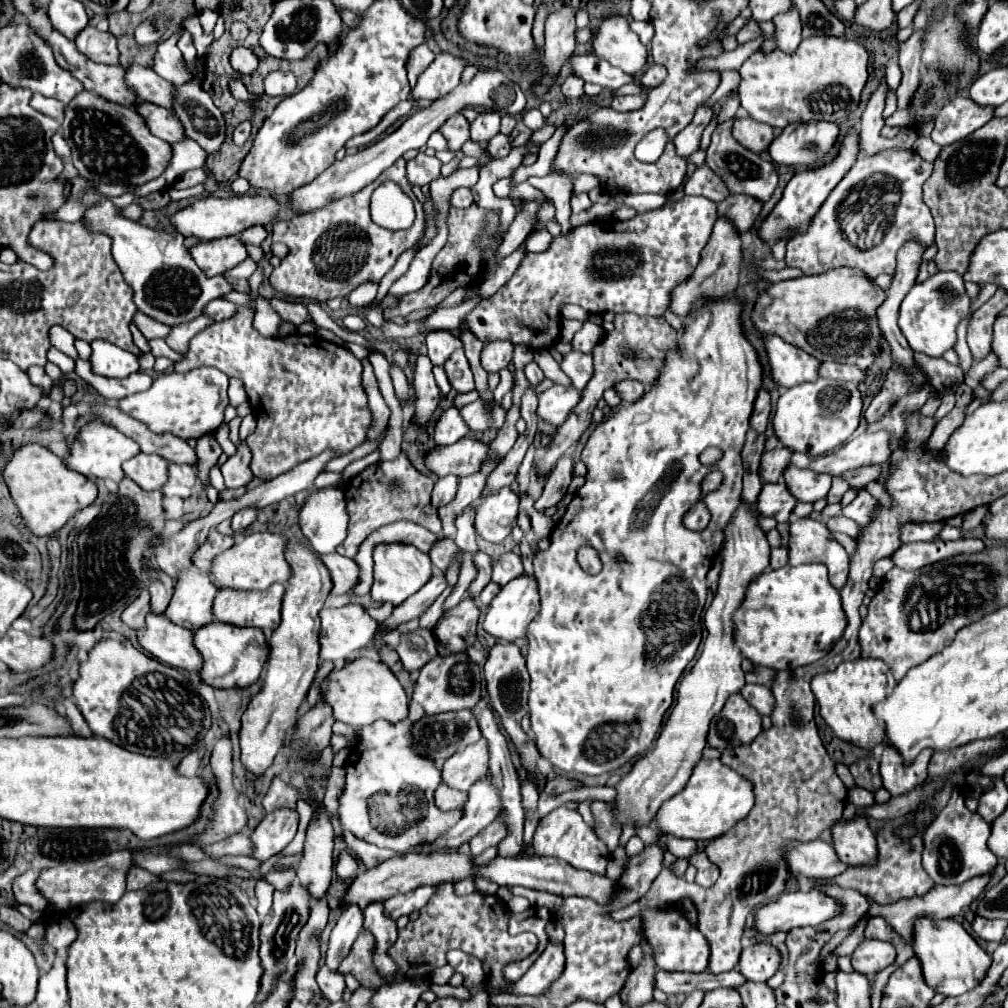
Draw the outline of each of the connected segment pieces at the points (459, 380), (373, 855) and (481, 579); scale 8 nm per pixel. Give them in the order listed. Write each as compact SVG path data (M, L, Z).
M464 348L452 352L448 362L444 364L444 370L446 370L448 380L454 390L458 390L458 392L474 390L474 376L472 376L472 370L470 370L468 360L464 356Z
M342 832L342 840L346 842L348 850L350 850L356 858L360 858L360 860L362 860L362 864L364 864L366 868L372 868L372 866L376 866L376 864L380 864L380 862L384 862L384 860L394 858L394 856L410 854L408 850L406 850L406 852L392 852L392 850L376 848L376 846L372 846L372 844L364 842L364 840L358 840L358 838L356 838L356 836L352 836L350 832Z
M476 552L472 560L474 560L474 566L476 566L478 574L476 574L476 578L472 580L472 584L470 584L470 588L468 588L468 596L470 596L470 598L476 598L476 596L482 592L482 588L490 582L492 562L490 562L490 556L486 556L484 552Z

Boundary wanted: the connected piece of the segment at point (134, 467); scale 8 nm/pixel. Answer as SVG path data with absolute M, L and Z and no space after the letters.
M140 452L136 458L130 458L122 468L124 474L140 484L140 488L144 490L162 488L168 478L168 460L144 452Z

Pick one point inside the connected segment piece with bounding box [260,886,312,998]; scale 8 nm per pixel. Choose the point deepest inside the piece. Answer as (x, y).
(279, 933)

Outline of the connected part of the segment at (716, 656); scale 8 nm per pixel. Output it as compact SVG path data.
M744 502L734 512L724 532L724 566L718 580L716 596L704 616L708 628L704 650L696 664L690 668L690 672L682 678L678 686L676 706L672 708L654 748L638 758L632 770L616 784L616 798L612 800L612 810L620 828L624 828L626 824L630 824L632 828L650 824L656 818L662 802L684 788L684 784L692 776L692 770L702 760L702 750L706 746L706 734L712 716L720 712L730 694L740 692L740 688L746 684L744 670L740 668L742 656L734 642L734 612L742 606L750 582L768 570L770 546L766 542L766 534L756 526L756 512L748 510Z

